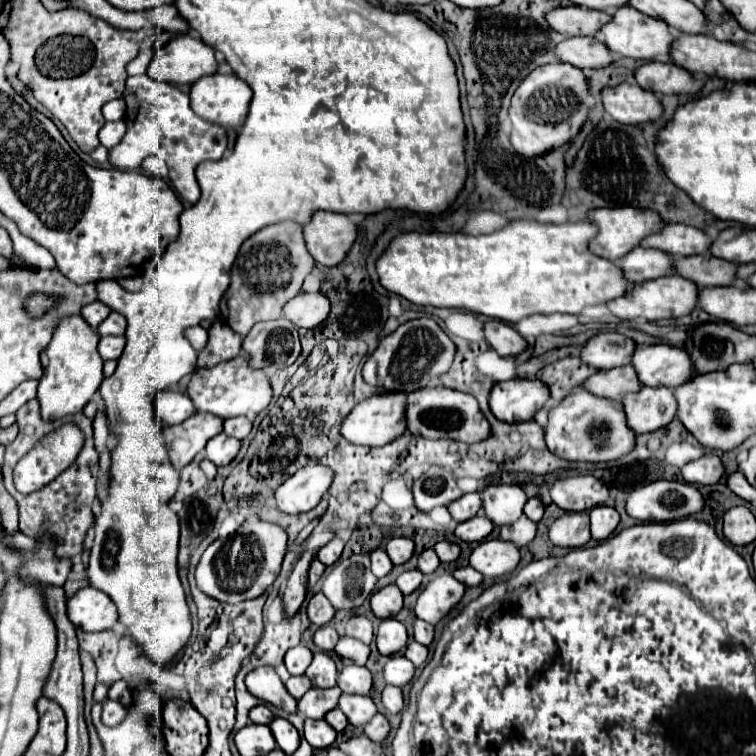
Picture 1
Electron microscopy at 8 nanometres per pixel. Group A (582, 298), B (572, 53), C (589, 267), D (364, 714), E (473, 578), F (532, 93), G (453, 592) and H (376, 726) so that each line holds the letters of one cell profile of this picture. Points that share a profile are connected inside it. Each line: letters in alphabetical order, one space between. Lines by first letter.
A C
B
D
E
F
G
H

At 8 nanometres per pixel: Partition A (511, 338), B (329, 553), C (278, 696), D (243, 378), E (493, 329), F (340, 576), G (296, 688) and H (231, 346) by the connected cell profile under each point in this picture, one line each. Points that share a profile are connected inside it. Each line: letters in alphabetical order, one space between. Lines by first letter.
A E
B
C
D
F
G
H

